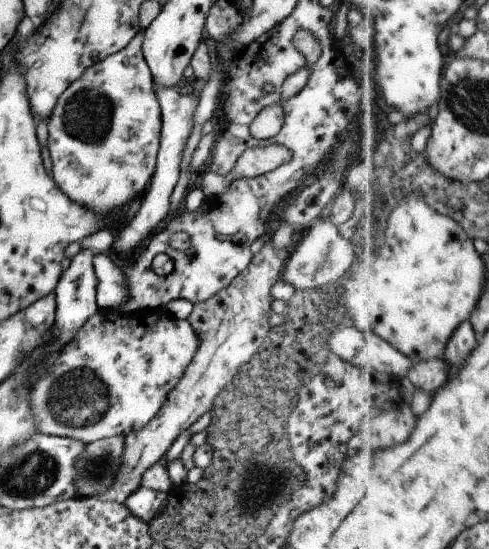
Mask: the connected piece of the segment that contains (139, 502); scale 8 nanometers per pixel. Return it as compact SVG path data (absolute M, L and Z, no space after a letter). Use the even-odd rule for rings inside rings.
M141 486L128 496L124 504L136 518L148 523L154 516L160 516L164 512L166 500L168 500L167 493Z

